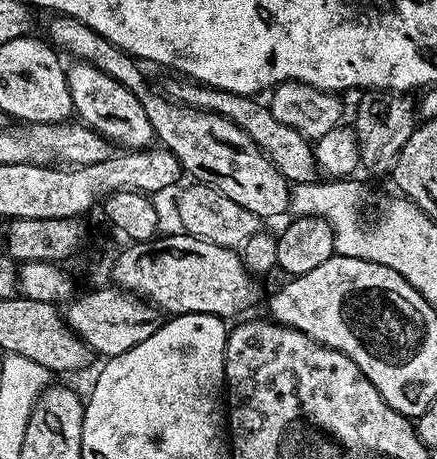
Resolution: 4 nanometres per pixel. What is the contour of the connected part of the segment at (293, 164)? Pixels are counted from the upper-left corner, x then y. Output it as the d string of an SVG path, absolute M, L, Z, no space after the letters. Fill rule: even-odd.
M173 77L173 80L163 87L163 91L170 99L181 103L184 107L210 111L216 115L227 117L227 121L239 125L239 129L243 129L243 133L247 133L247 137L251 137L251 141L255 141L257 148L271 161L271 165L275 165L275 169L279 169L283 173L290 184L311 183L318 178L317 159L313 156L314 144L306 139L303 133L293 127L288 127L278 118L273 117L268 106L264 102L257 103L261 101L254 96L227 93L223 89L206 87L203 83L182 81L177 77Z

